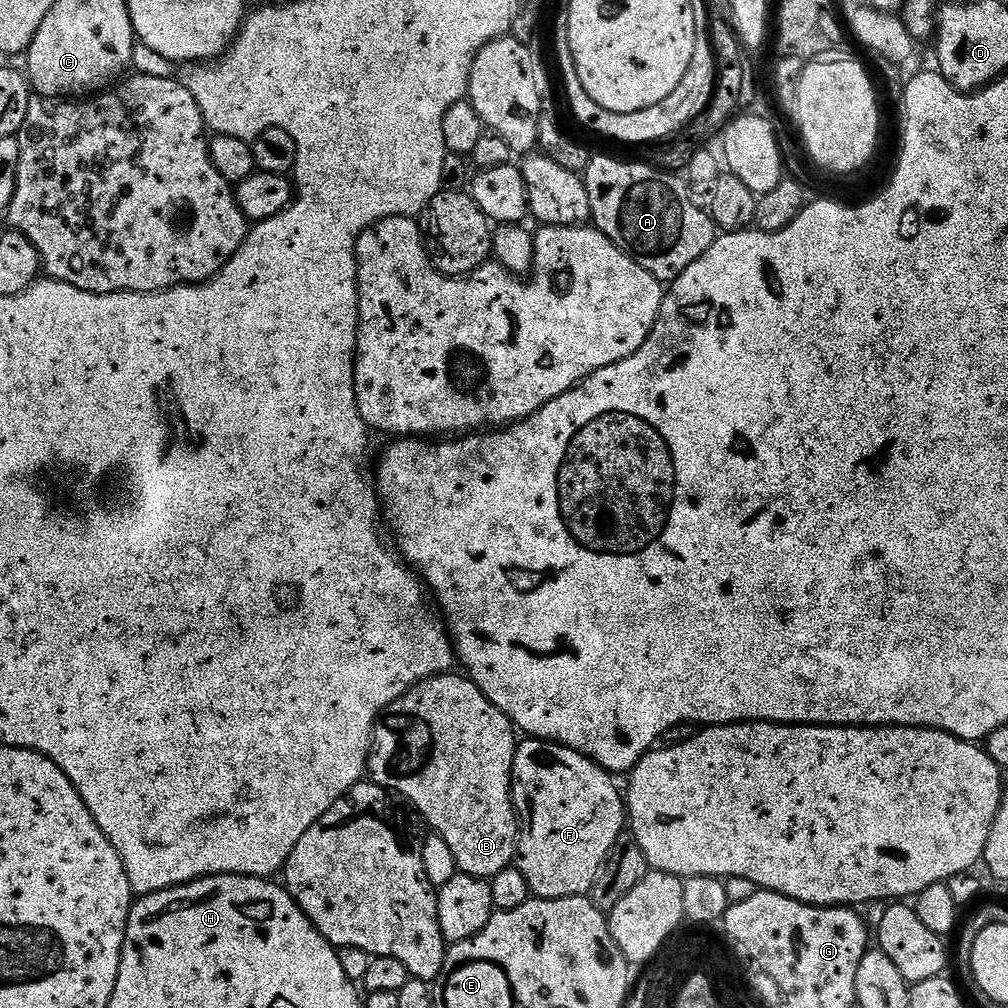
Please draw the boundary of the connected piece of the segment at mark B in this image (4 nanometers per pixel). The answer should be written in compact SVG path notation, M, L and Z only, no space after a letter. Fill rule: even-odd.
M456 675L431 676L388 707L372 728L366 772L371 783L387 788L411 805L419 819L442 837L463 875L491 878L509 868L516 858L518 817L512 805L512 767L518 732L506 714L485 698L475 682L467 675Z

